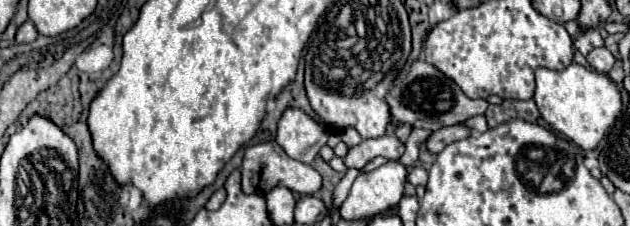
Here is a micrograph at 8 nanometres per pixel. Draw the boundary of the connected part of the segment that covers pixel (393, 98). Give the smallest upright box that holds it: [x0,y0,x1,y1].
[385,59,489,131]

